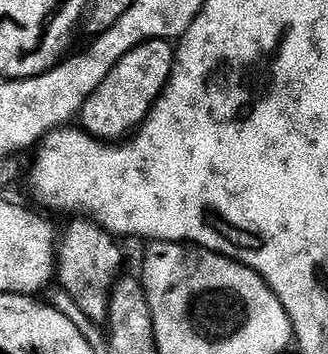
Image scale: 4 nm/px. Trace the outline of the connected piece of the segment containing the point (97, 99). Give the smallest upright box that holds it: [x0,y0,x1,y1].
[79,41,175,139]

